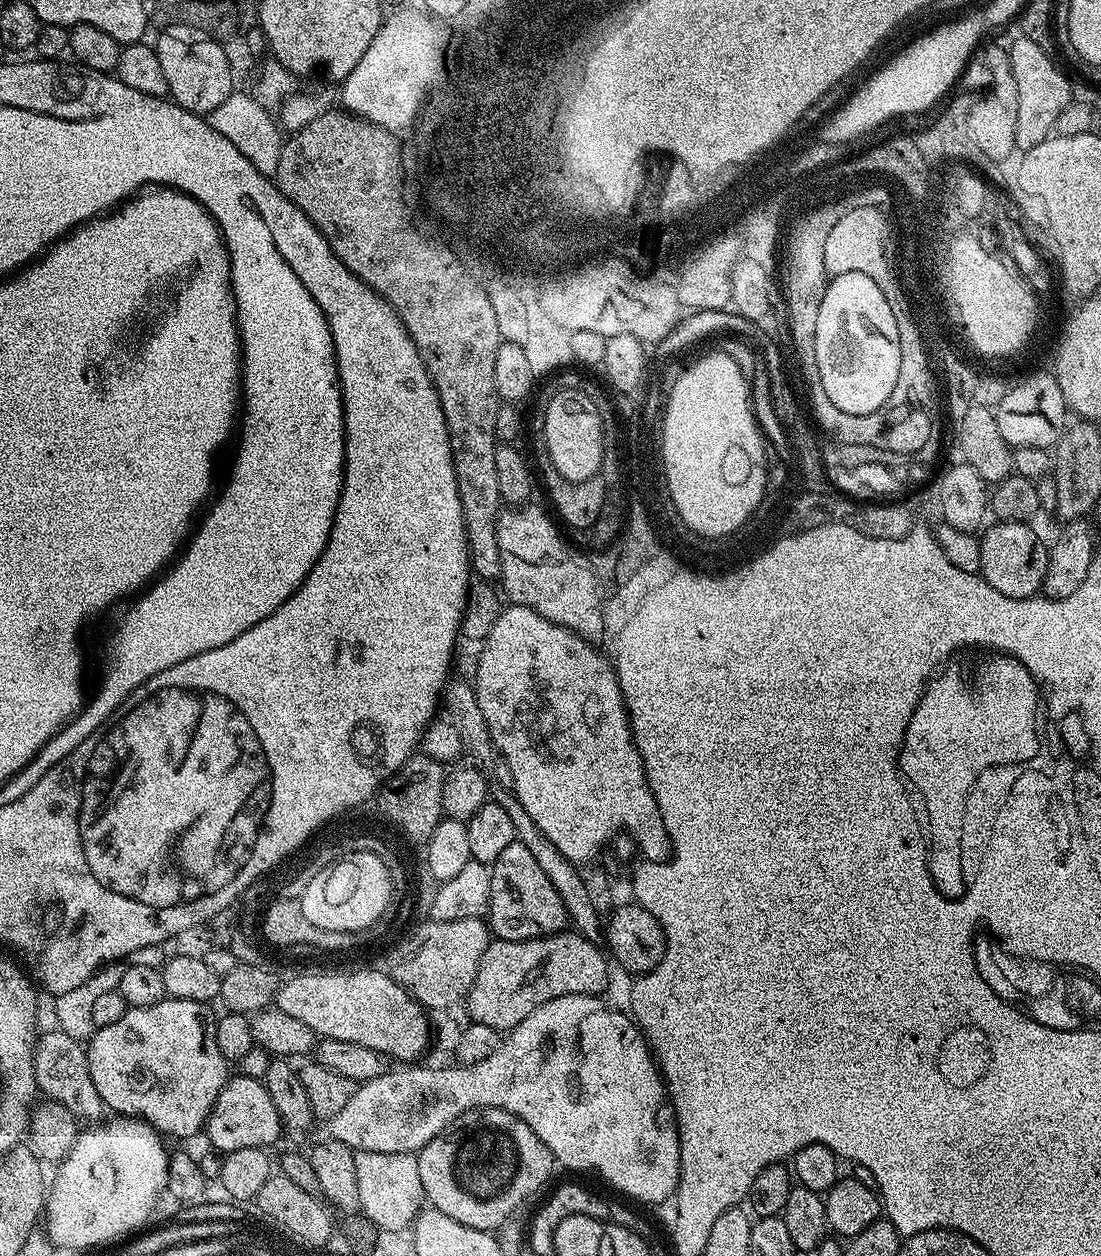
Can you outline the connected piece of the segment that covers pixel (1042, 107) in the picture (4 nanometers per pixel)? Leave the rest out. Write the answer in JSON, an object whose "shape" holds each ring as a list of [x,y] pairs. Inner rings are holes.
{"shape":[[[1021,35],[1007,49],[1008,61],[1012,64],[1014,86],[1018,86],[1018,130],[1014,130],[1016,145],[1034,147],[1038,142],[1053,135],[1058,114],[1074,99],[1068,76],[1048,57],[1049,49]]]}

